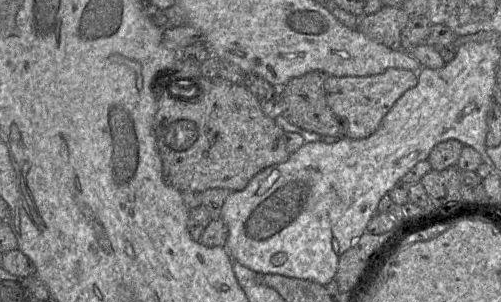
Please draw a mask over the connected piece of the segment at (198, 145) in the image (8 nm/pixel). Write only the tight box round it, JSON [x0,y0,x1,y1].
[153,76,290,192]

